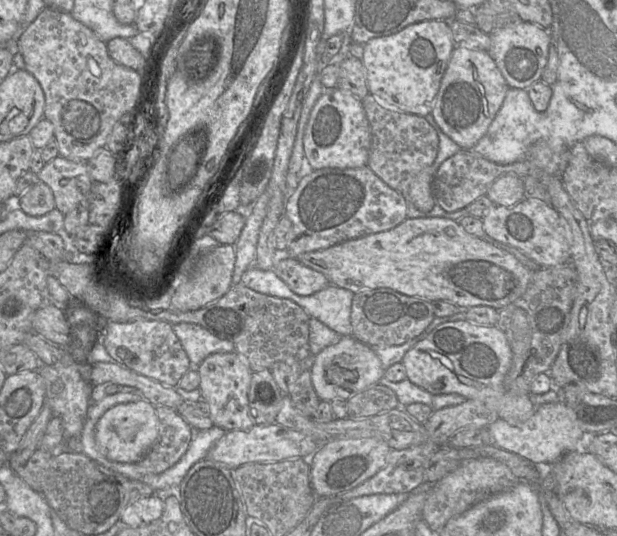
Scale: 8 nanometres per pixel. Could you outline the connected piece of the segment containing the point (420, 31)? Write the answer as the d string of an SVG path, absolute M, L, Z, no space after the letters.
M443 20L414 23L392 35L369 40L363 45L361 59L369 94L393 109L425 117L433 110L441 79L455 47L449 22Z

